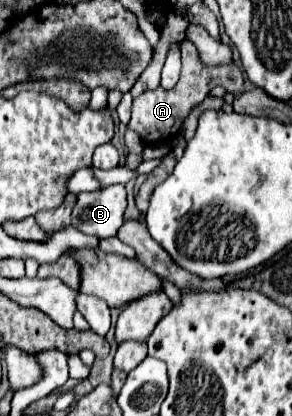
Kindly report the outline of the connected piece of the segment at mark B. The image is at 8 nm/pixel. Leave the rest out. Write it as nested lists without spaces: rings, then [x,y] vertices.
[[[107,186],[99,192],[83,192],[73,208],[73,226],[99,240],[117,236],[125,214],[125,186]]]

